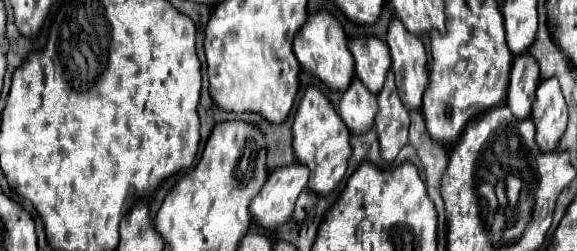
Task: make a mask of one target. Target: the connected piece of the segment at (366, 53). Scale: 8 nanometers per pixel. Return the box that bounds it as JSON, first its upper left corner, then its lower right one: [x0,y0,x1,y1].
[349,36,391,92]

